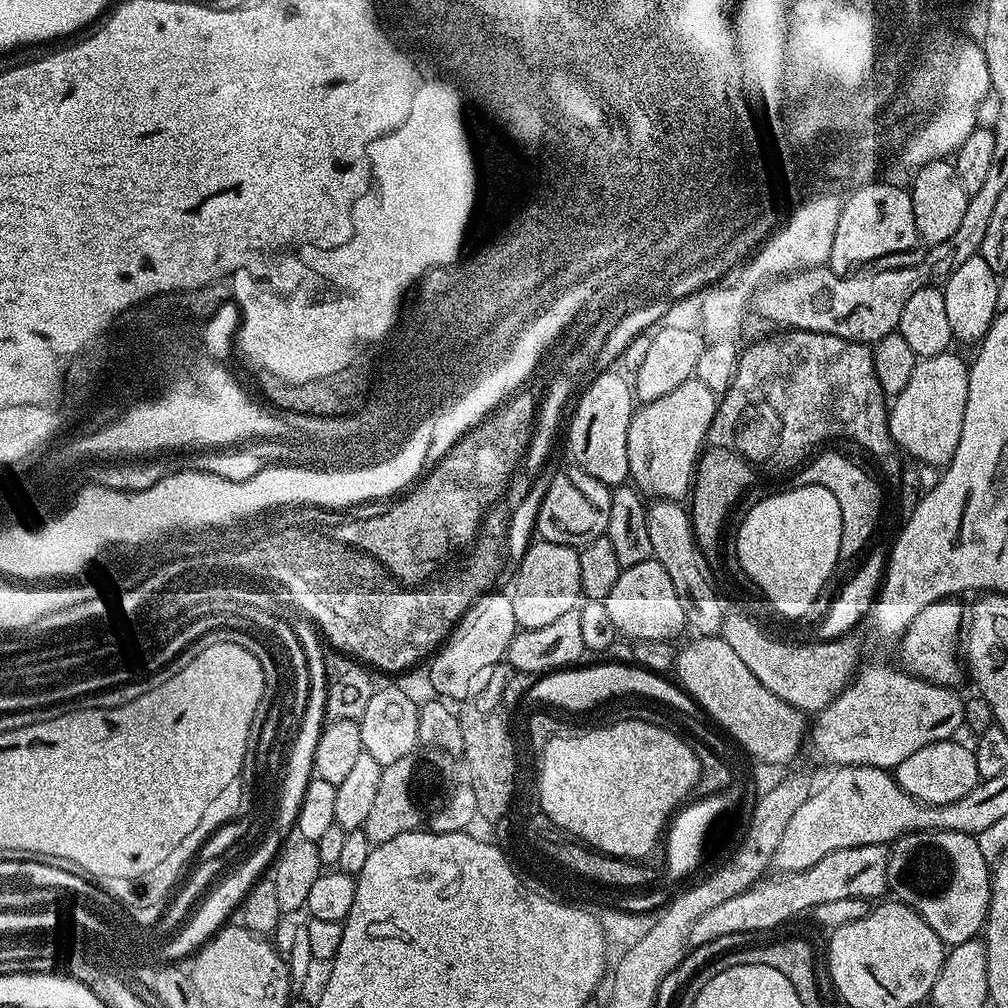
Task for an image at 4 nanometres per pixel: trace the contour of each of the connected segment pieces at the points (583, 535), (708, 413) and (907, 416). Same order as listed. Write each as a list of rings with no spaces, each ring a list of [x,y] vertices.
[[[573,467],[571,471],[555,473],[538,510],[535,535],[549,544],[579,546],[594,542],[594,538],[603,536],[608,531],[612,488],[598,482],[598,478],[590,478],[586,470]]]
[[[693,378],[682,382],[682,386],[670,390],[670,394],[666,394],[654,402],[641,403],[633,411],[626,430],[626,462],[631,483],[645,497],[652,496],[648,498],[655,498],[657,501],[674,500],[677,502],[689,499],[697,463],[701,457],[702,449],[709,439],[710,424],[711,420],[715,418],[717,405],[717,393],[712,392],[702,381]]]
[[[949,350],[938,354],[937,356],[926,356],[917,359],[914,366],[914,374],[910,374],[910,382],[906,382],[905,388],[902,390],[902,394],[898,394],[891,401],[888,410],[888,429],[890,434],[896,440],[896,447],[903,450],[911,459],[919,462],[924,466],[936,466],[932,464],[940,464],[939,466],[947,466],[949,462],[954,458],[954,450],[958,450],[958,438],[962,438],[962,418],[966,414],[966,398],[968,397],[968,370],[969,365],[964,364],[964,360],[960,356],[955,356],[955,351]]]

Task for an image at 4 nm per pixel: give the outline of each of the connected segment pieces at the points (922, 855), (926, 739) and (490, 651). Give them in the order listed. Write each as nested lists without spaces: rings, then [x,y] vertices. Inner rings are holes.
[[[928,829],[926,832],[908,832],[904,836],[900,836],[888,848],[888,892],[895,899],[908,904],[915,912],[921,916],[926,922],[926,926],[930,926],[930,930],[934,930],[934,934],[938,934],[938,938],[945,946],[961,944],[967,940],[977,939],[981,935],[982,929],[988,918],[988,903],[992,897],[992,873],[990,871],[990,862],[986,857],[982,856],[979,850],[978,842],[975,836],[967,836],[966,834],[958,834],[950,830],[934,830]]]
[[[872,660],[863,663],[848,687],[830,702],[815,717],[816,725],[810,728],[810,744],[820,760],[831,766],[874,766],[894,770],[914,750],[933,744],[939,740],[950,740],[956,731],[964,728],[964,700],[952,688],[943,688],[941,684],[931,684],[929,680],[920,680],[916,676],[901,670],[895,663],[887,664],[884,660]]]
[[[493,590],[479,596],[470,606],[470,610],[466,610],[464,617],[456,623],[451,636],[431,657],[432,669],[428,672],[428,680],[436,691],[433,693],[449,701],[467,700],[484,685],[485,677],[491,672],[492,667],[507,657],[508,647],[516,637],[517,631],[511,595],[504,593],[503,596],[500,590]]]

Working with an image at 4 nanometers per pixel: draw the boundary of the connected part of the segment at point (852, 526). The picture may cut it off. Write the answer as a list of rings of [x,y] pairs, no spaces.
[[[862,464],[856,468],[808,468],[803,465],[791,480],[788,480],[788,484],[792,488],[822,486],[837,499],[838,508],[842,511],[842,537],[839,543],[841,561],[847,562],[869,545],[868,540],[878,524],[882,510],[882,490]]]

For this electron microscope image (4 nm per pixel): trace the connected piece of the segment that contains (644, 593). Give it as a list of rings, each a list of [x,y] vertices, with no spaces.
[[[655,558],[646,562],[638,562],[638,566],[630,566],[621,571],[618,582],[614,582],[614,590],[605,598],[604,605],[610,614],[610,622],[616,627],[621,637],[629,636],[629,641],[667,640],[674,638],[686,625],[682,614],[682,602],[678,602],[678,593],[674,590],[674,582],[670,582],[670,574],[662,570]]]

